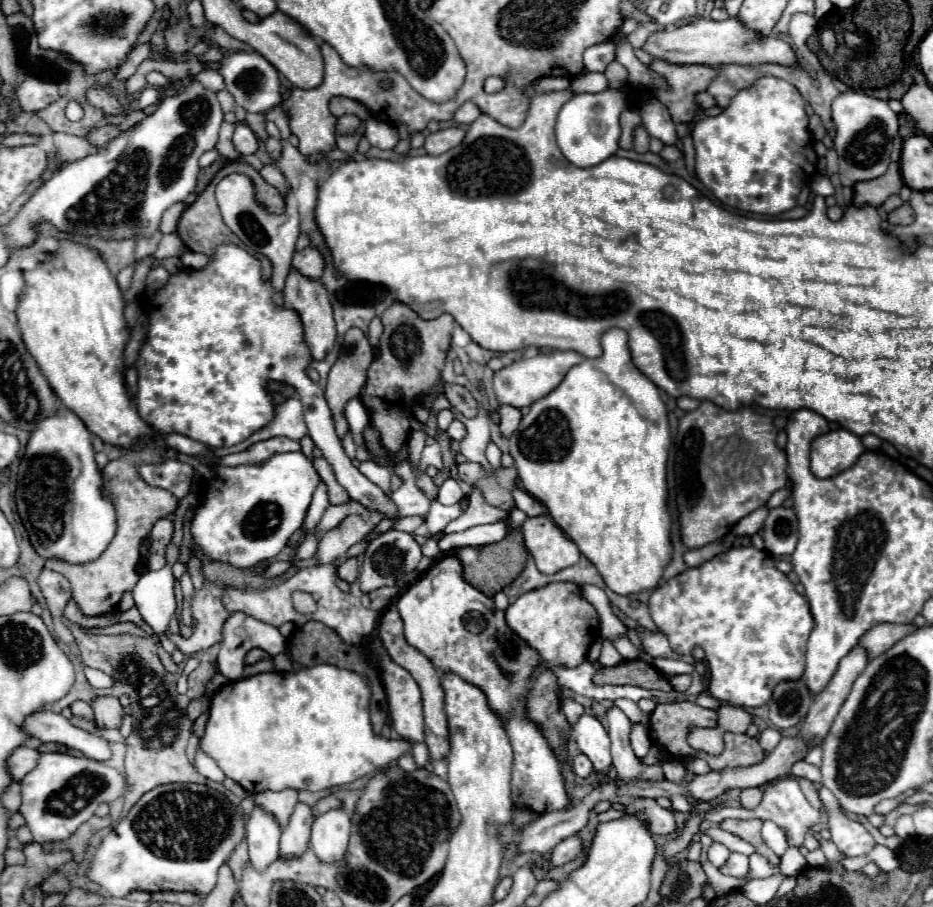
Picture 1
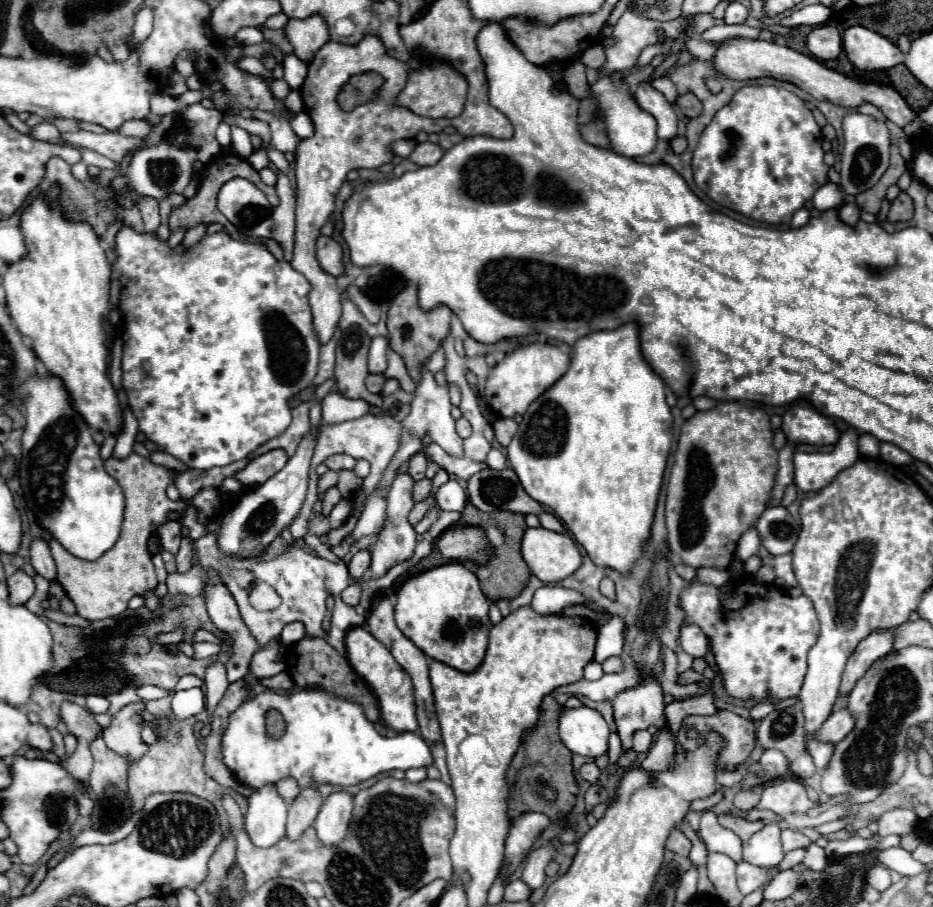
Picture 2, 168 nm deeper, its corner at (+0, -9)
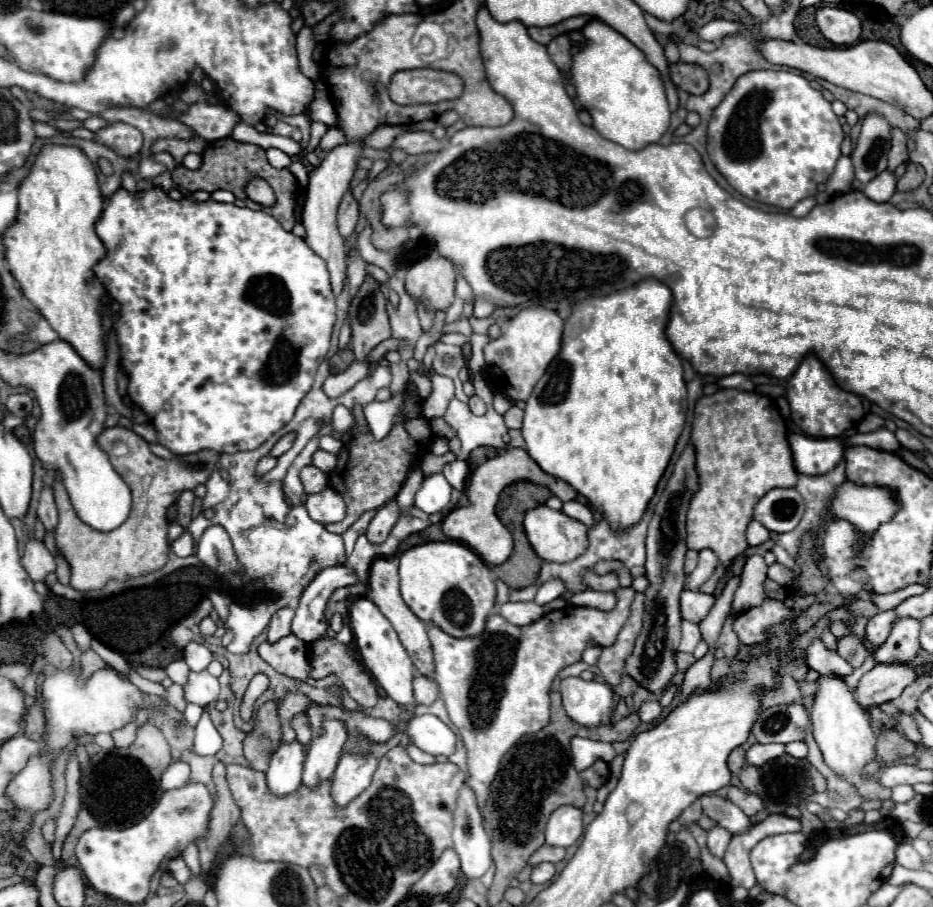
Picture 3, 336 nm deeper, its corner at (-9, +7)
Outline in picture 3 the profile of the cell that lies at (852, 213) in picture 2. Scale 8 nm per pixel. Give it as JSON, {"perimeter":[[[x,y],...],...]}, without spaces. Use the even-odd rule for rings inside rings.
{"perimeter":[[[881,172],[869,184],[863,186],[863,194],[873,202],[889,202],[895,192],[895,178],[891,172]]]}

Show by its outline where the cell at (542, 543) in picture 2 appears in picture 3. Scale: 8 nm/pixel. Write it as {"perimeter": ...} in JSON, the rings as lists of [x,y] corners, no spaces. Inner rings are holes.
{"perimeter":[[[545,504],[525,512],[523,526],[525,526],[525,534],[527,534],[533,550],[537,552],[537,556],[541,560],[547,560],[547,562],[571,562],[577,556],[585,554],[585,550],[589,546],[589,530],[585,524],[565,516],[563,512],[551,510]]]}

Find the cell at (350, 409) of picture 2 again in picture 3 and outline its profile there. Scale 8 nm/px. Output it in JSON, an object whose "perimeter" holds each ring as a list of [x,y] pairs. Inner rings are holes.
{"perimeter":[[[341,404],[333,410],[333,418],[331,420],[333,420],[333,436],[337,436],[337,438],[341,438],[341,434],[347,432],[351,428],[351,424],[353,424],[351,412]]]}

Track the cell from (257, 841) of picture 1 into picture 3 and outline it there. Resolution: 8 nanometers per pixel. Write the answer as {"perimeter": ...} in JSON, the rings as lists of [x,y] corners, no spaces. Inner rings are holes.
{"perimeter":[[[299,742],[279,746],[271,756],[267,770],[267,788],[273,796],[289,796],[301,786],[303,772],[303,746]]]}

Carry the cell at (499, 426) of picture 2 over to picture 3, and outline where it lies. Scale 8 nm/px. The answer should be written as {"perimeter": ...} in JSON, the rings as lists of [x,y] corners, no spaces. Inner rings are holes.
{"perimeter":[[[511,406],[507,412],[505,412],[505,426],[507,428],[521,428],[521,422],[523,422],[523,410],[519,406]]]}

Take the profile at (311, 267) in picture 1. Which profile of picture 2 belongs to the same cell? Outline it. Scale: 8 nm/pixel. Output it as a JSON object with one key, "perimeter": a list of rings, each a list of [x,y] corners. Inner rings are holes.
{"perimeter":[[[320,236],[316,244],[318,252],[318,262],[320,266],[332,274],[332,276],[342,276],[344,274],[344,264],[342,264],[342,246],[332,240],[330,236]]]}

